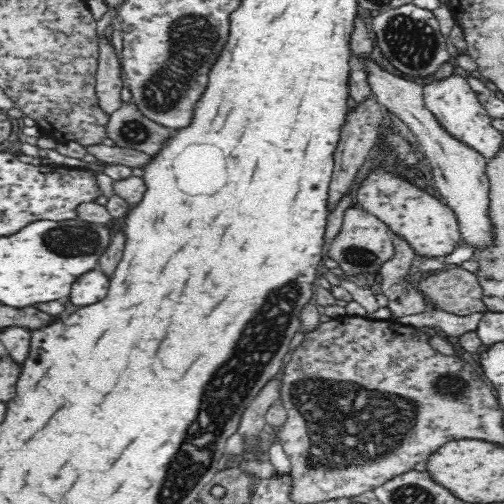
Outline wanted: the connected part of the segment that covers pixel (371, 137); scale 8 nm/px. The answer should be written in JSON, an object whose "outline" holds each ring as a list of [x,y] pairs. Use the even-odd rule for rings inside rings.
{"outline":[[[368,96],[364,102],[358,102],[358,108],[352,112],[348,110],[346,114],[346,124],[340,130],[340,140],[338,140],[338,150],[334,152],[334,170],[330,176],[330,188],[328,188],[328,214],[336,210],[344,194],[350,194],[354,180],[358,178],[358,170],[364,164],[368,152],[374,148],[380,136],[380,128],[388,122],[388,118],[382,114],[382,108],[374,96]]]}

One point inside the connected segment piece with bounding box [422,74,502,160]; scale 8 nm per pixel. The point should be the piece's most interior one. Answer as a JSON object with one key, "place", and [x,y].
{"place":[456,106]}

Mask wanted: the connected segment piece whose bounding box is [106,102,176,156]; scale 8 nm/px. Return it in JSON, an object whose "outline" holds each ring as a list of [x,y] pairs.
{"outline":[[[124,102],[120,110],[110,114],[106,126],[108,138],[116,142],[116,146],[126,150],[138,150],[150,156],[156,156],[162,146],[176,134],[176,130],[158,126],[156,122],[148,120],[134,102]]]}

